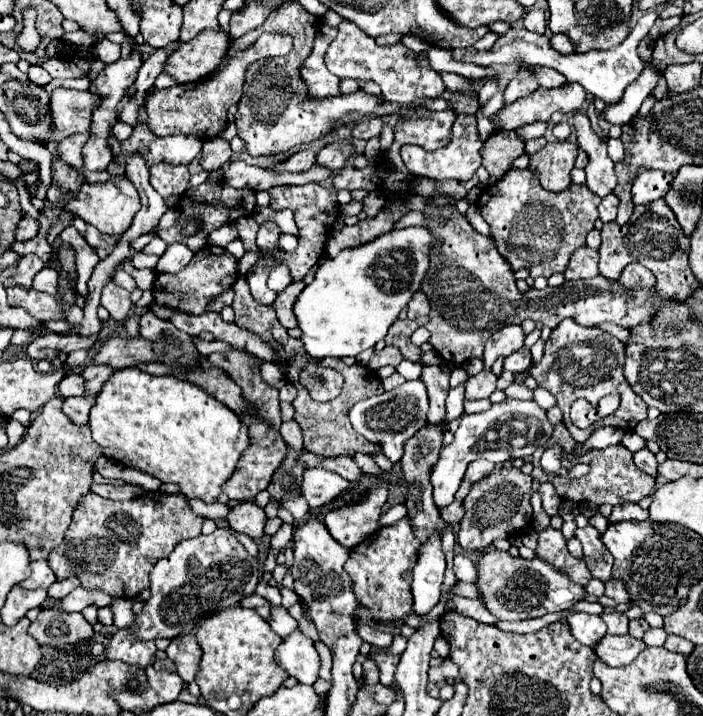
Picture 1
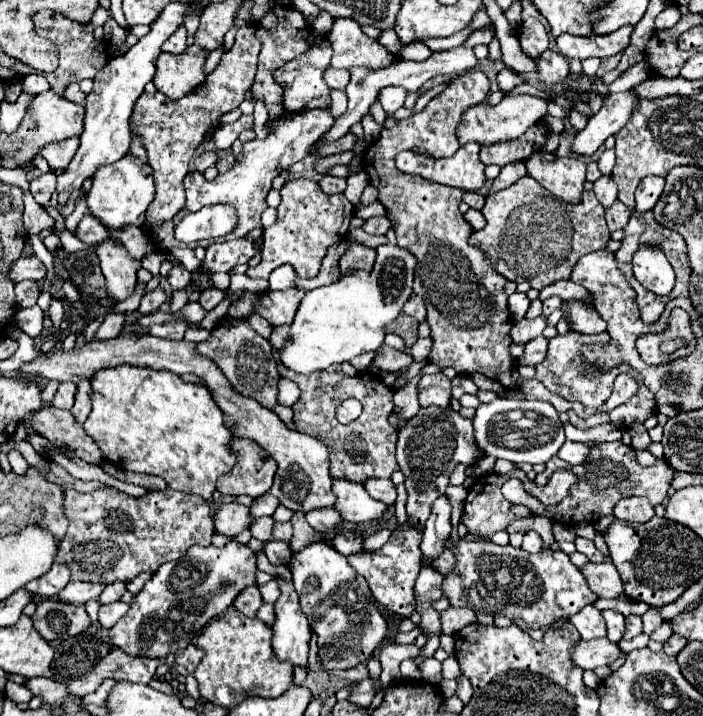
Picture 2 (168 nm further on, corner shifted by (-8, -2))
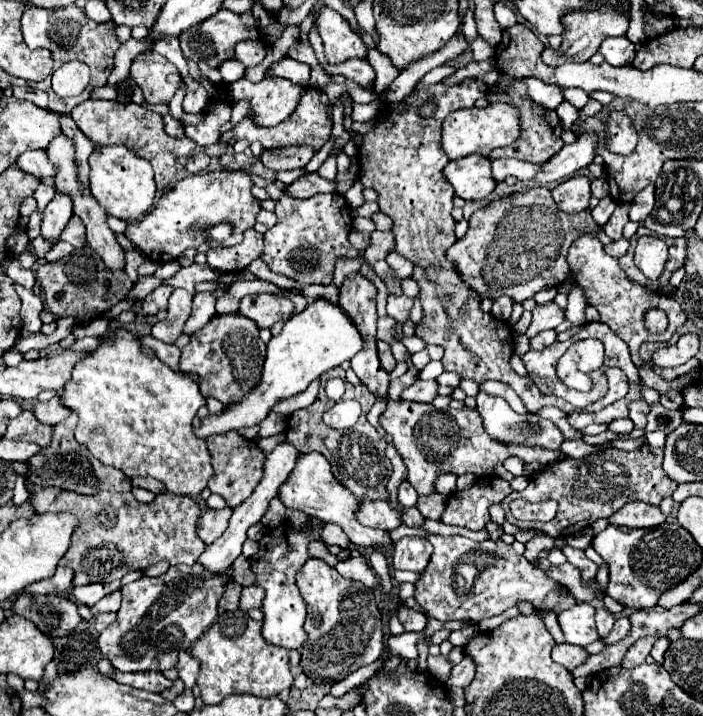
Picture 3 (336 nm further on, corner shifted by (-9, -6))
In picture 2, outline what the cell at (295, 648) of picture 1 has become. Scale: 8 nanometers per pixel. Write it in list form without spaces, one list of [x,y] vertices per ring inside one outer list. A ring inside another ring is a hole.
[[[277,576],[281,596],[275,602],[275,622],[271,626],[271,646],[277,658],[289,660],[295,666],[305,666],[309,654],[311,626],[301,612],[299,596],[291,582]]]

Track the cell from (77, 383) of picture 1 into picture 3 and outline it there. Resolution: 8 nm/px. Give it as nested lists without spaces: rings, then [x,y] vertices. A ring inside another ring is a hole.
[[[54,396],[52,400],[48,400],[48,402],[38,402],[36,406],[34,406],[34,414],[36,414],[36,418],[40,418],[40,422],[44,422],[44,424],[58,424],[58,422],[62,422],[64,418],[68,418],[70,416],[70,408],[66,408],[62,402],[60,402],[60,396]]]

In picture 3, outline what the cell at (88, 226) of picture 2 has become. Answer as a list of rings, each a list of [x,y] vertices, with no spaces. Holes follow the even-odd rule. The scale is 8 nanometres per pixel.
[[[72,216],[68,226],[62,232],[62,240],[70,242],[74,248],[84,248],[86,246],[86,228],[78,216]]]

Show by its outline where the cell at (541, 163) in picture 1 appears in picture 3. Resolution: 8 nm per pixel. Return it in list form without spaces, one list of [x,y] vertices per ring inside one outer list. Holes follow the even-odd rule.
[[[578,174],[560,182],[552,190],[552,198],[562,212],[582,212],[590,200],[590,178]]]

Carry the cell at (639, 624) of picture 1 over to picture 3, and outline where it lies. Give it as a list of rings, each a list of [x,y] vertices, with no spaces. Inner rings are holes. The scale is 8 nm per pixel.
[[[620,616],[620,618],[616,620],[616,626],[612,628],[612,634],[604,640],[604,644],[616,644],[616,642],[620,642],[622,638],[626,638],[626,636],[630,634],[630,630],[632,630],[630,616]]]

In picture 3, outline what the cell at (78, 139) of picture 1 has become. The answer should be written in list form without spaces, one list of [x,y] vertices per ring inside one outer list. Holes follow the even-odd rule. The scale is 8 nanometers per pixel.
[[[30,150],[30,152],[24,152],[18,160],[16,160],[16,164],[20,166],[20,170],[24,170],[24,172],[30,172],[30,174],[34,174],[36,178],[48,178],[48,176],[52,176],[52,174],[56,174],[56,166],[50,162],[50,158],[48,158],[48,154],[46,154],[46,150]]]

